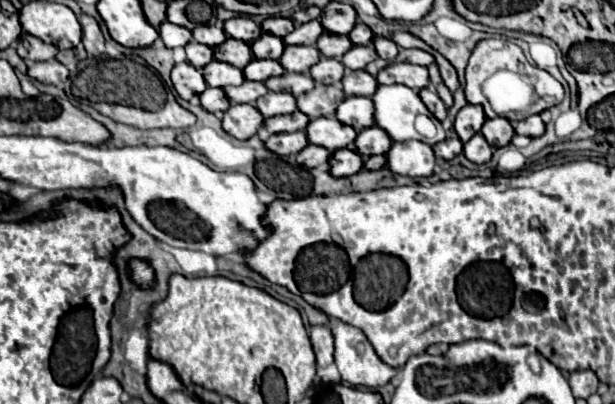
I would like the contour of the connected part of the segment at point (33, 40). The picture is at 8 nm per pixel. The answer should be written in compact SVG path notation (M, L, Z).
M22 32L20 40L22 40L22 44L26 46L30 60L50 60L50 58L54 58L56 52L58 52L52 44L46 44L46 42L42 42L42 40L38 40L36 36L30 36L30 34L26 34L26 32Z

